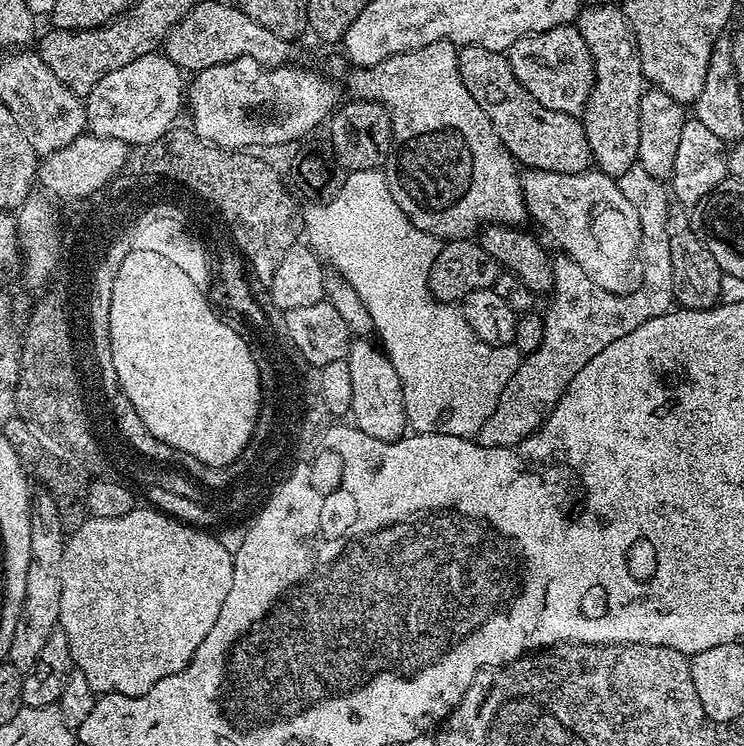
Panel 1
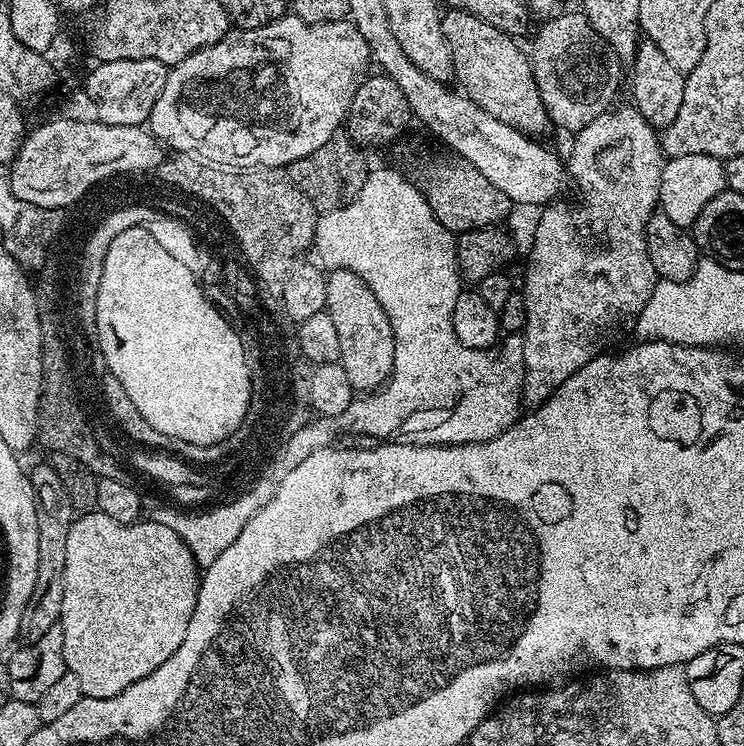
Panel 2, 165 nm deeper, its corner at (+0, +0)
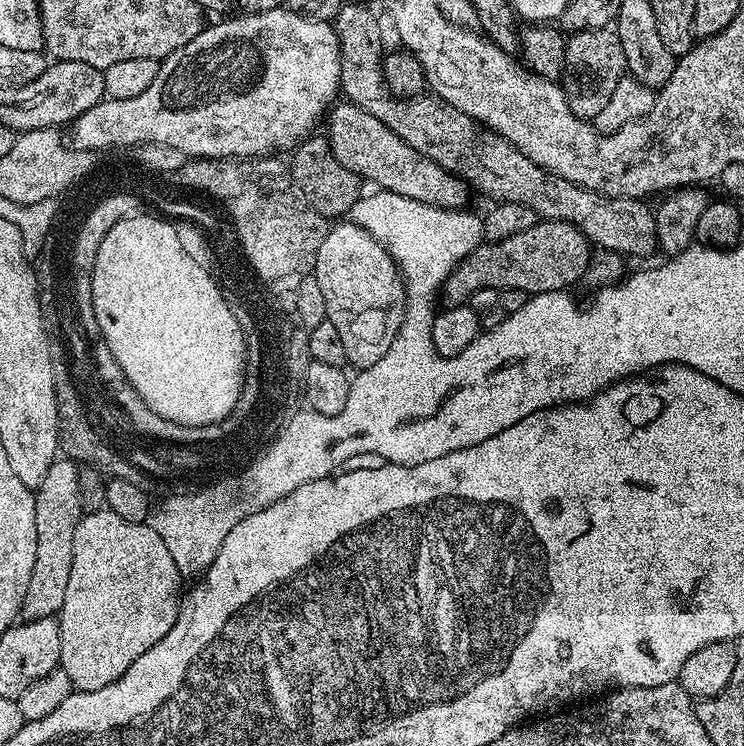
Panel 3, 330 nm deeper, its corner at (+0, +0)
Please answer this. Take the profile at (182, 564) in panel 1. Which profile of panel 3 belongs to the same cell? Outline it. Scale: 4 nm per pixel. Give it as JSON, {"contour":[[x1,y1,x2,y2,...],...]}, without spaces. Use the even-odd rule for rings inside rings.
{"contour":[[106,506,97,512,81,515,78,530,74,530,74,558,70,562,66,602,62,602,58,613,62,634,60,667,70,674,75,691,89,692,110,686,110,682,122,678,122,674,126,674,126,670,130,670,130,666,134,666,150,646,162,642,162,638,170,634,170,626,174,626,178,618,182,599,180,583,180,571,178,566,174,566,170,550,166,550,166,542,154,534,147,522,126,522,126,518,118,518,118,514]]}

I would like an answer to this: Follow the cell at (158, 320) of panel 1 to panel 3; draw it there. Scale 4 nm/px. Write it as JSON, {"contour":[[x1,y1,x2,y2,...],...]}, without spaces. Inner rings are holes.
{"contour":[[141,214,134,217,126,217,119,220,102,238,102,246,98,246,98,258,94,258,94,270,92,271,92,305,94,306,94,317,97,318,101,336,118,366,122,366,122,374,130,382,146,406,170,422,181,423,182,426,202,427,210,423,219,423,234,410,235,403,238,402,236,388,240,388,240,383,244,380,245,374,245,345,242,329,234,314,231,313,230,306,224,301,223,294,215,282,215,278,208,272,207,267,199,259,190,258,190,254,181,251,176,245,176,240,170,238,170,230,162,230,161,224,156,224,156,219,151,214]]}

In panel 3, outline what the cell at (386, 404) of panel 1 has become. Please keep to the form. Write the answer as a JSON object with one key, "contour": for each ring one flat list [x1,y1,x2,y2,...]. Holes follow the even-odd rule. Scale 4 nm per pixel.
{"contour":[[336,222,329,227,322,246,318,246,314,275,318,286,322,286,322,298,326,298,327,319,334,322,342,338,348,364,356,370,374,366,390,350,390,342,394,342,404,321,404,277,392,261,392,255,364,228,351,222]]}

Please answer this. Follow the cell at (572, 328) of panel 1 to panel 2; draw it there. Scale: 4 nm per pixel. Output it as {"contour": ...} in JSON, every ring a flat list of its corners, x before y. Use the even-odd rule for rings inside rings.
{"contour":[[634,106,628,108,613,107,611,110,603,112,598,118,594,118,594,122,590,122,590,126,586,126,582,131,575,133,572,144,572,153,566,156,566,172,574,183,580,187,580,196,584,199,584,204,588,207,588,212,592,215,592,224,598,231,604,235,604,240,608,245,605,248,587,248,578,237,572,233,572,212,566,205,561,202,553,203,551,206,545,207,544,212,536,220,536,229,532,232,532,249,528,252,528,269,524,272,524,288,522,287,522,295,526,302,526,326,522,333,524,341,524,387,522,389,522,400,525,405,535,406,544,404,549,398,556,393,558,386,562,386,562,382,566,382,566,378,570,378,570,374,574,374,582,366,586,366,586,362,590,362,594,357,607,353,611,344,616,344,623,338,627,332,631,333,636,327,636,320,640,317,640,311,646,306,646,302,652,296,652,291,658,279,654,270,654,262,650,262,650,254,646,246,646,226,650,222,652,213,657,211,660,203,659,184,662,178,663,168,666,157,662,151,662,140,658,135,657,129,650,126,650,122,646,122,646,118,642,118,640,111]]}

